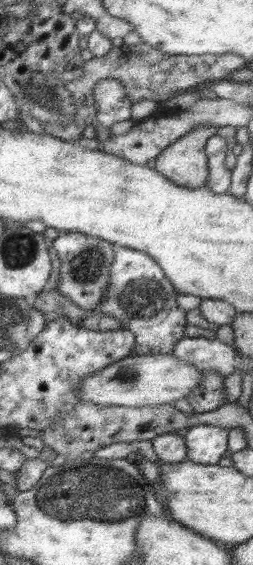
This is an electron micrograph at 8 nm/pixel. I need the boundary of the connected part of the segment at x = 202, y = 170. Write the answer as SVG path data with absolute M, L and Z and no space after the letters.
M204 125L197 126L184 133L184 136L177 138L172 144L166 146L164 151L158 154L158 157L154 160L154 170L159 174L162 174L167 180L170 180L172 184L176 186L184 186L184 188L200 188L200 186L206 185L206 176L208 176L208 165L206 165L206 152L204 148L206 141L212 135L218 135L227 142L226 156L224 160L224 166L228 170L234 167L236 163L236 156L232 153L231 149L235 144L235 132L236 129L233 126L212 126Z

